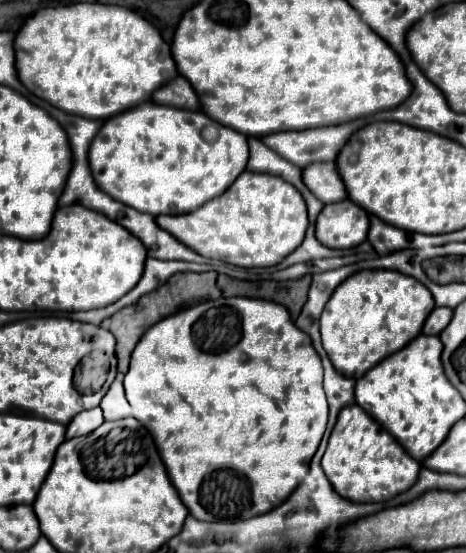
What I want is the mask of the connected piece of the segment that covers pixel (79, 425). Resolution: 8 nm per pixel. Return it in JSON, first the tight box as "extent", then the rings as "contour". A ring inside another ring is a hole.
{"extent":[67,408,105,438],"contour":[[[91,408],[91,410],[85,410],[81,414],[77,414],[69,426],[67,426],[67,438],[75,438],[75,436],[85,436],[89,432],[93,432],[95,428],[99,428],[101,424],[105,422],[103,418],[103,412],[101,408]]]}

